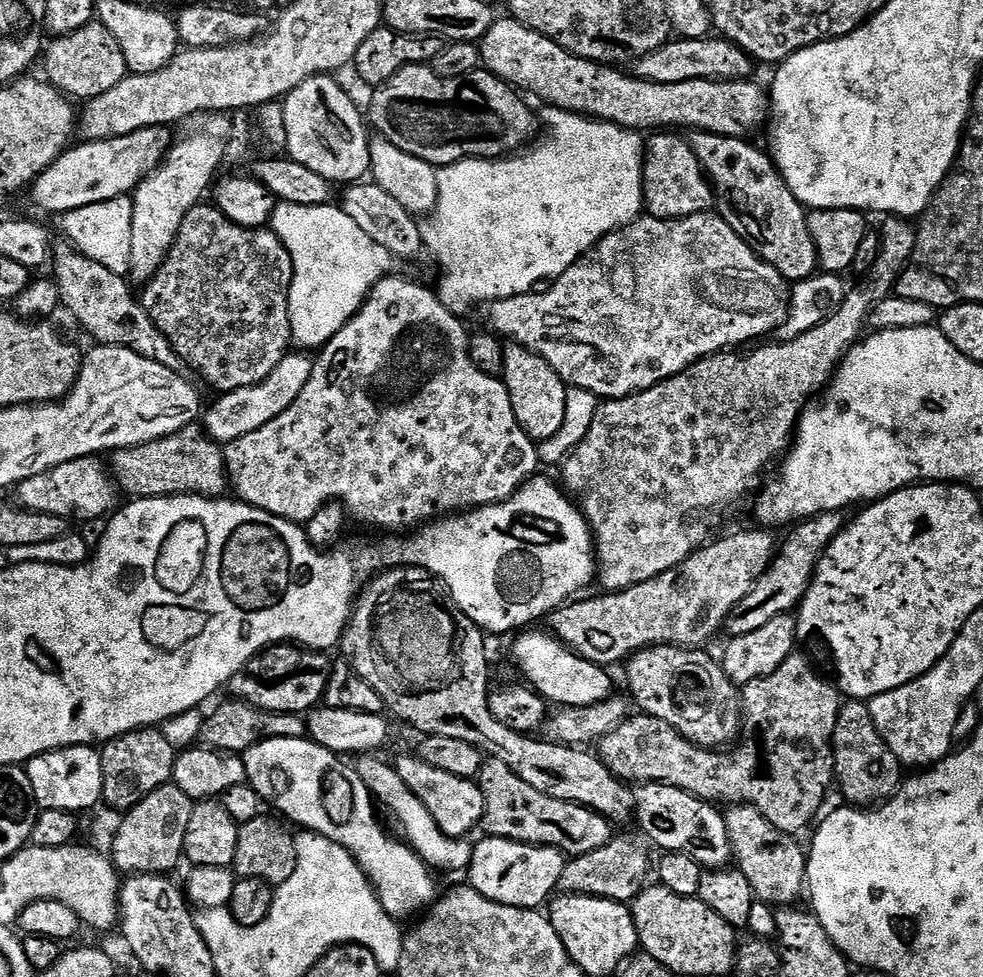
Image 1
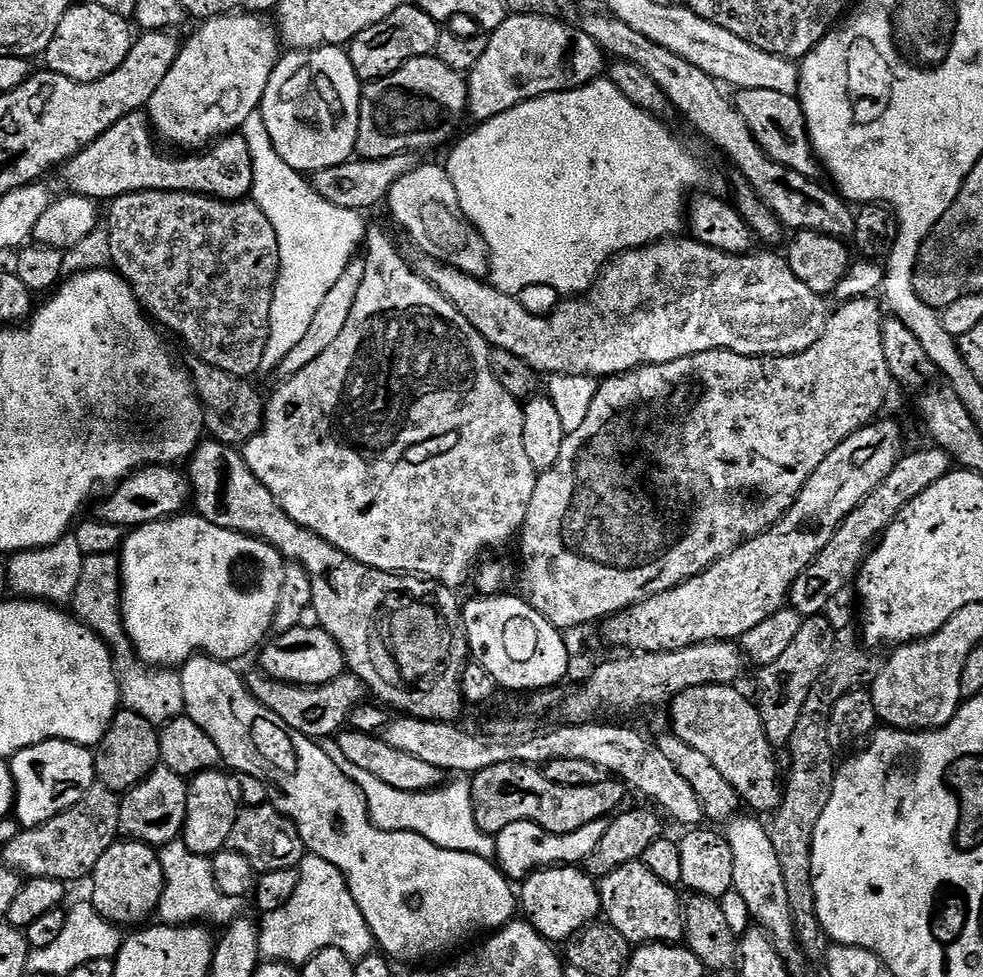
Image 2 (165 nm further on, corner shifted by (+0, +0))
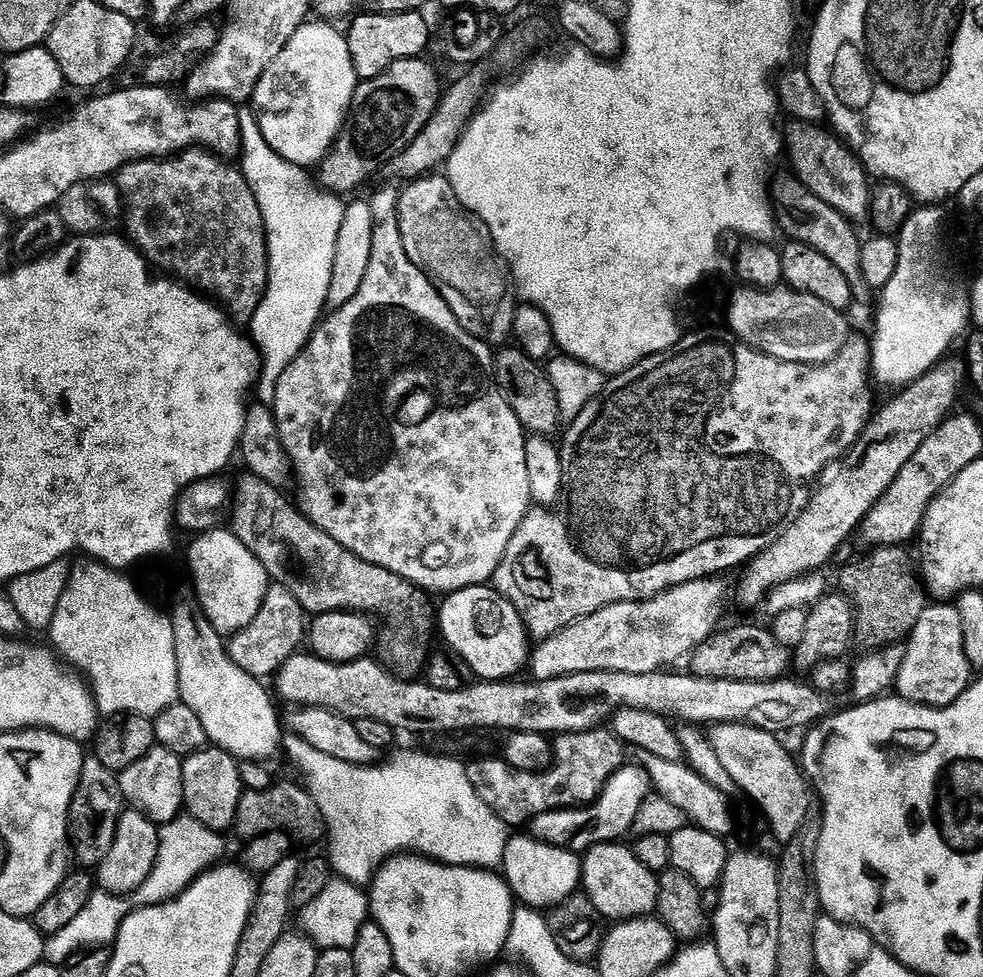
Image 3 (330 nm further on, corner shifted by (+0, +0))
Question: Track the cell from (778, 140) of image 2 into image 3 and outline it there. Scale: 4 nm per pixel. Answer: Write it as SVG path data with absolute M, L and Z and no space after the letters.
M796 122L792 126L792 140L790 136L786 152L787 155L792 155L792 164L796 167L795 178L807 188L809 193L836 208L847 220L867 221L871 210L873 185L870 183L870 173L859 156L835 131L819 123Z

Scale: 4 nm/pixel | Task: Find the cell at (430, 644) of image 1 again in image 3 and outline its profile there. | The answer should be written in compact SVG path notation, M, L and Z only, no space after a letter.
M244 474L237 484L234 484L234 495L230 500L232 524L230 531L239 538L242 546L246 546L262 562L269 577L275 583L285 585L304 608L305 613L319 614L321 612L339 612L341 610L369 610L368 608L388 608L388 629L383 629L382 640L388 645L384 652L388 655L386 664L393 673L412 674L408 672L421 671L422 656L416 653L416 644L412 639L416 636L416 603L421 593L416 585L404 580L398 574L390 574L390 570L382 570L382 566L374 566L362 558L358 558L350 550L346 550L330 534L323 532L313 524L299 507L296 508L284 497L281 489L262 482L262 478Z

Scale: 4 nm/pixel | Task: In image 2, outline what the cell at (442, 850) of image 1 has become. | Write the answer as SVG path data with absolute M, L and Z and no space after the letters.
M345 763L343 765L344 773L349 776L363 792L380 792L380 812L384 814L384 824L386 830L391 832L413 832L430 842L434 846L454 850L455 852L465 852L480 856L484 860L492 860L496 855L496 841L487 832L483 832L474 818L474 806L472 805L472 785L467 779L456 778L451 782L445 782L439 788L431 788L429 792L407 792L406 790L394 790L394 786L386 786L386 782L378 782L374 774L366 774L366 770L358 770L358 766Z

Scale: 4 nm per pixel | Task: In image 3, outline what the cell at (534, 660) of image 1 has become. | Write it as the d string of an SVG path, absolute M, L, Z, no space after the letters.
M480 585L478 587L466 588L461 592L451 593L445 597L446 602L440 610L440 630L445 640L445 645L452 651L458 653L473 675L482 680L490 682L502 682L520 667L525 667L530 654L528 646L529 639L526 627L521 620L519 612L505 597L499 594L492 586Z

